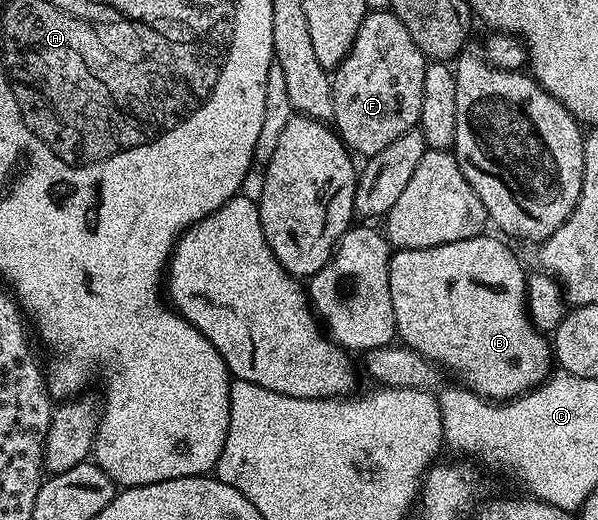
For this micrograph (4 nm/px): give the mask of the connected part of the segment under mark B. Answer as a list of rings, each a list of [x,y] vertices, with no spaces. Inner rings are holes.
[[[482,234],[463,238],[459,242],[451,242],[443,246],[403,248],[394,251],[389,258],[389,285],[391,286],[391,306],[395,310],[395,326],[400,343],[406,348],[415,350],[420,356],[425,356],[446,373],[454,372],[461,379],[458,381],[476,396],[484,396],[490,402],[504,402],[517,399],[524,392],[538,388],[543,381],[549,379],[551,375],[549,367],[554,367],[555,357],[546,333],[538,332],[532,322],[529,321],[529,312],[525,308],[526,269],[521,269],[520,258],[504,244],[504,242],[506,243],[504,239],[498,238],[496,235],[493,235],[494,237],[489,235]]]

